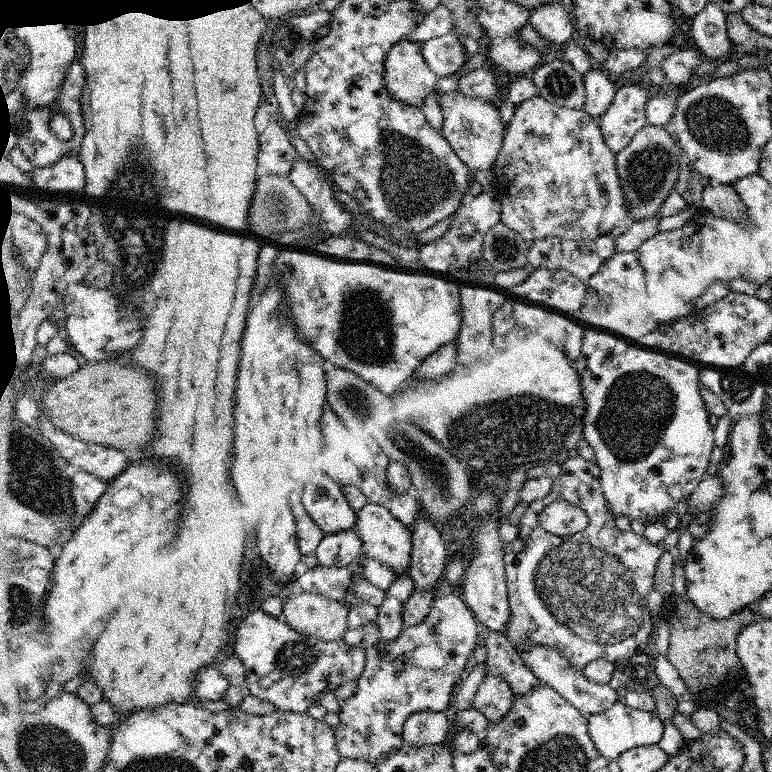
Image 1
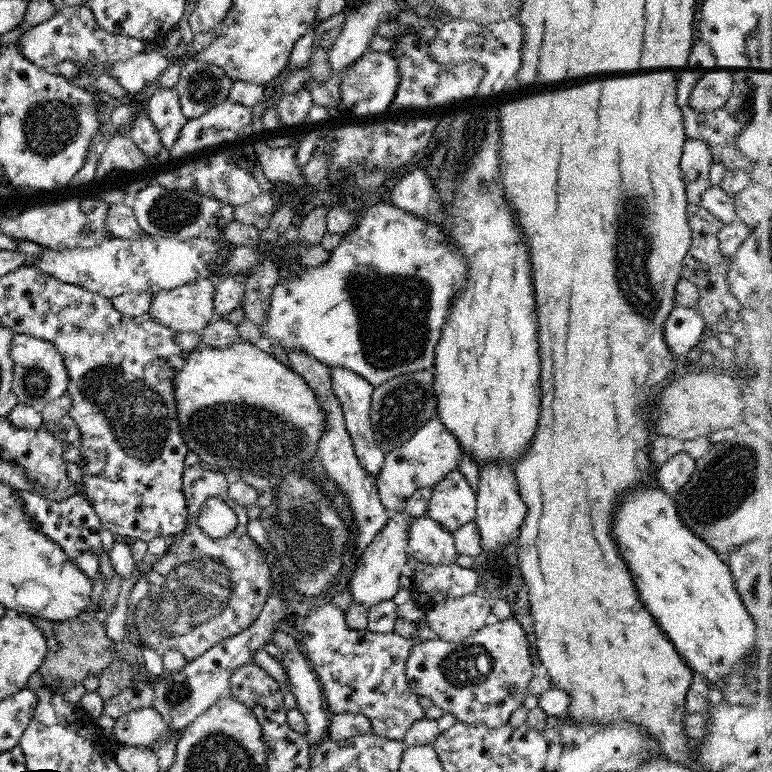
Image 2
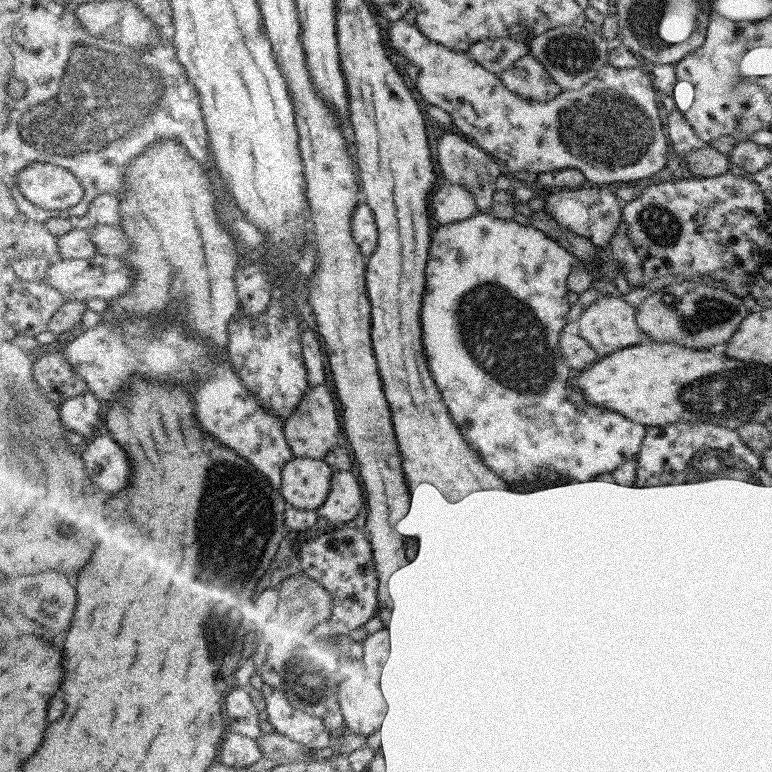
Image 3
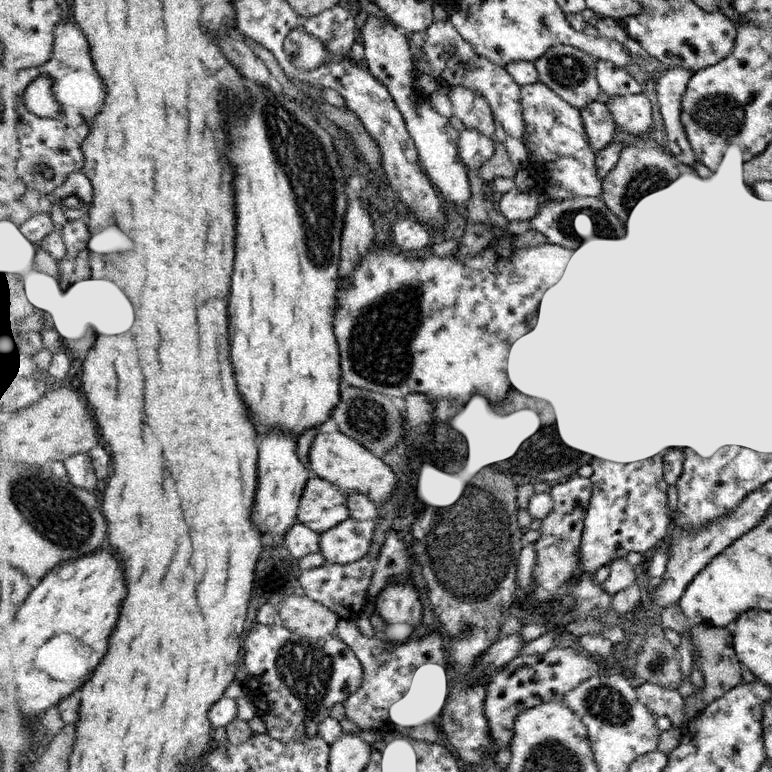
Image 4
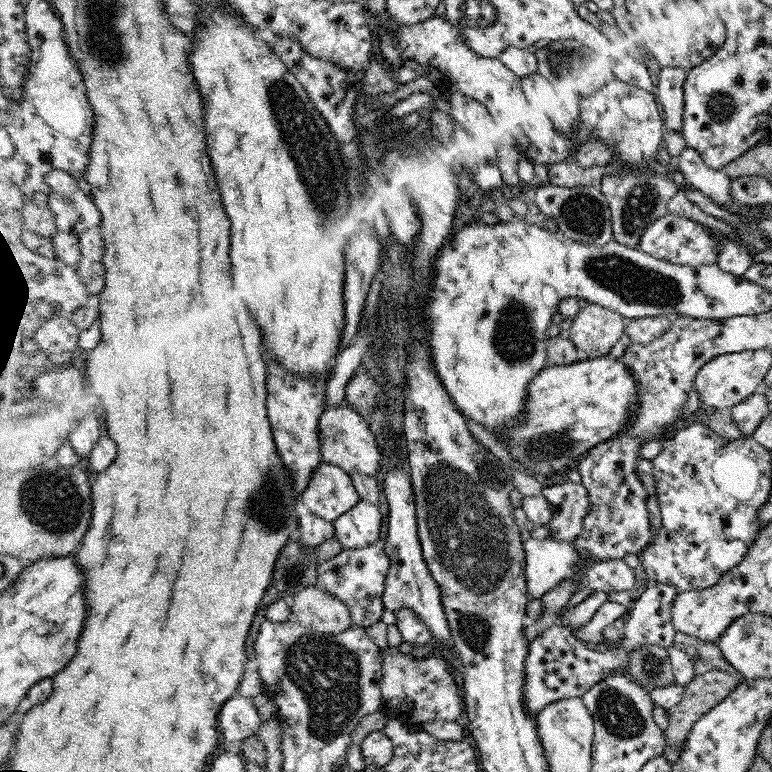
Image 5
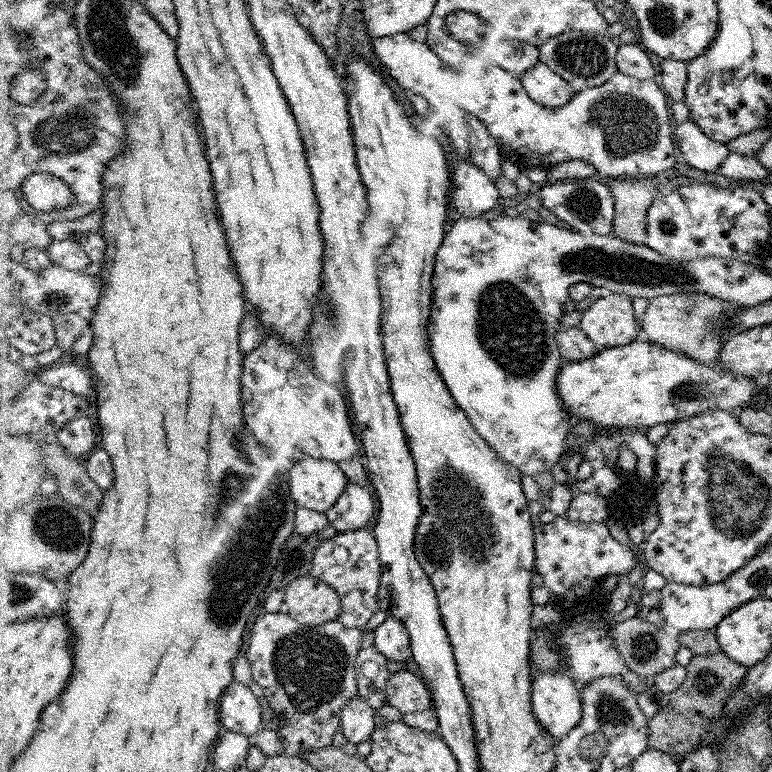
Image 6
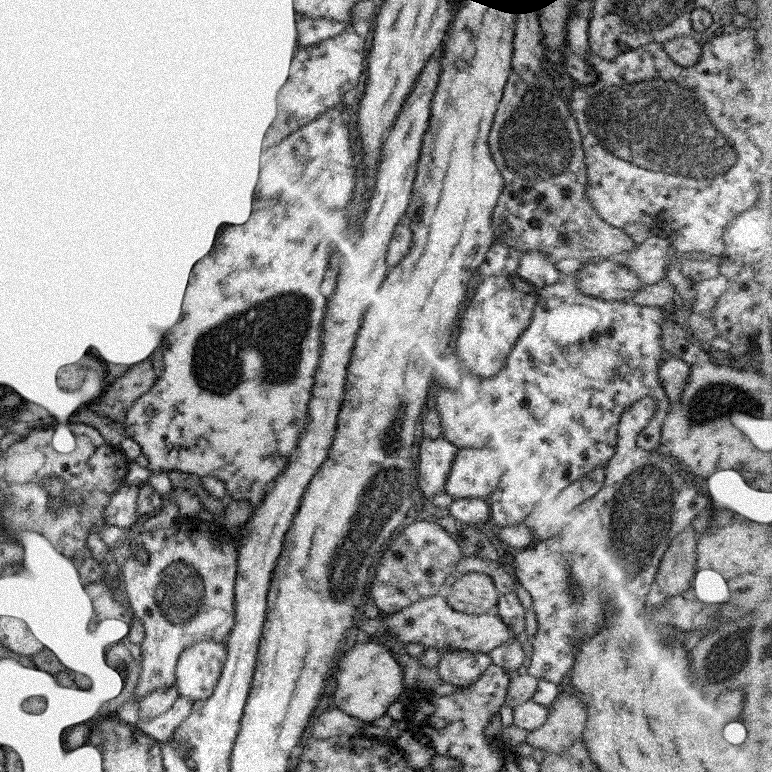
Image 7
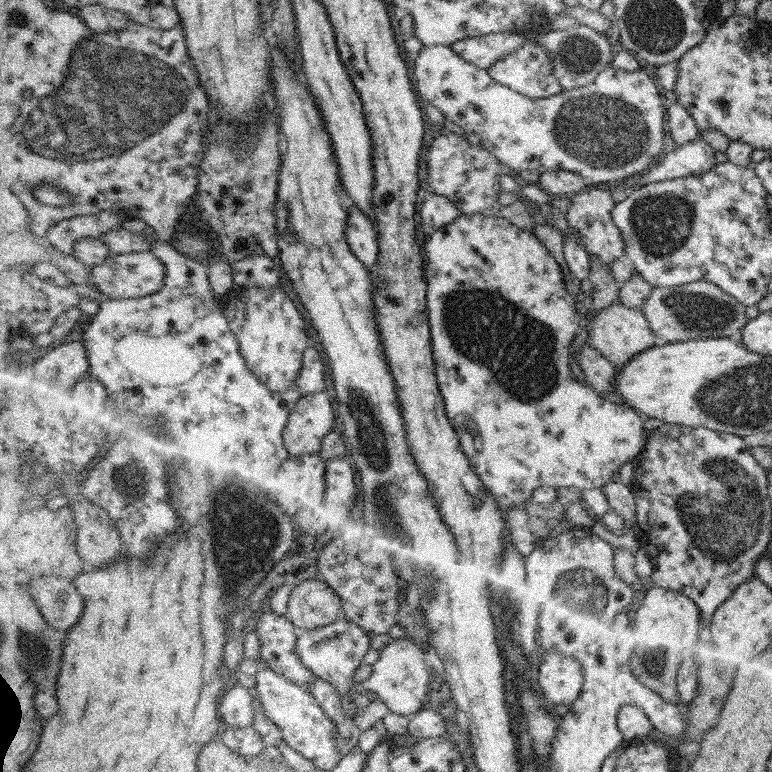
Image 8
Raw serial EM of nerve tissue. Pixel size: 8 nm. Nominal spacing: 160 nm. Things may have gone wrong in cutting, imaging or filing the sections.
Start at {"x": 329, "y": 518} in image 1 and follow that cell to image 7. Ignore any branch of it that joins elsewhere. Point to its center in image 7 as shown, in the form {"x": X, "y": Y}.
{"x": 474, "y": 475}

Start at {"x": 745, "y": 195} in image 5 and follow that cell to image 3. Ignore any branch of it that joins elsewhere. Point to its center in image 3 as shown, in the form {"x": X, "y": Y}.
{"x": 706, "y": 162}

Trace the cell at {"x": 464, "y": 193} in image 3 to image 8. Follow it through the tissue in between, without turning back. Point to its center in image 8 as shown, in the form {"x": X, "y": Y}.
{"x": 438, "y": 212}

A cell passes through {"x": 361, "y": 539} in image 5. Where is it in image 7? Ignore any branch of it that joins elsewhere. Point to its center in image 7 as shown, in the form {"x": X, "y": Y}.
{"x": 436, "y": 455}

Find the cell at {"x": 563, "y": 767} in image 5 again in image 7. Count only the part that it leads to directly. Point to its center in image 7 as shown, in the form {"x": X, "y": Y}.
{"x": 196, "y": 674}

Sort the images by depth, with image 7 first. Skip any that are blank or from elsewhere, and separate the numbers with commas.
7, 8, 3, 6, 5, 4, 2, 1

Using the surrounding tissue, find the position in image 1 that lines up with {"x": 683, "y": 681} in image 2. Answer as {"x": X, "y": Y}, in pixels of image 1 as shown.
{"x": 95, "y": 676}

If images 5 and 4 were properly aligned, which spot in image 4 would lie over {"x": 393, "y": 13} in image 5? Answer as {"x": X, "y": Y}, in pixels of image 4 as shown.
{"x": 382, "y": 18}

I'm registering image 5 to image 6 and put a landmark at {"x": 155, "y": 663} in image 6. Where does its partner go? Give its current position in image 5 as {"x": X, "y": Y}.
{"x": 145, "y": 660}

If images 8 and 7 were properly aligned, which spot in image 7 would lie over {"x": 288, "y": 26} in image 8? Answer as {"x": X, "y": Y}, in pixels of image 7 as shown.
{"x": 484, "y": 32}

